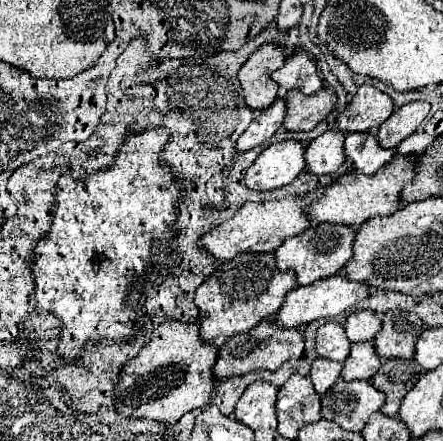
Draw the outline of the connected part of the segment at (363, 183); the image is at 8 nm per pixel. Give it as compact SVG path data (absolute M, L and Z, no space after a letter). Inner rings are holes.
M395 153L393 161L381 167L375 175L365 175L359 171L341 175L331 187L325 189L325 193L319 199L309 203L307 207L309 219L317 223L345 223L345 225L353 225L355 229L359 229L363 221L375 215L395 213L403 205L403 199L401 199L403 187L407 185L407 181L415 179L417 161L419 161L417 153L409 153L409 155Z

